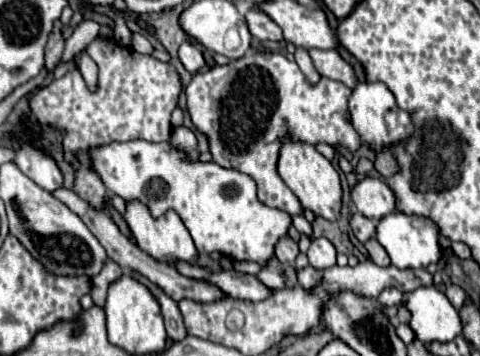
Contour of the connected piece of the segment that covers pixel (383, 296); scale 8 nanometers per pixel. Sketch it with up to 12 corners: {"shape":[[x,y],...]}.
{"shape":[[387,288],[379,294],[379,304],[397,306],[403,294],[395,288]]}

